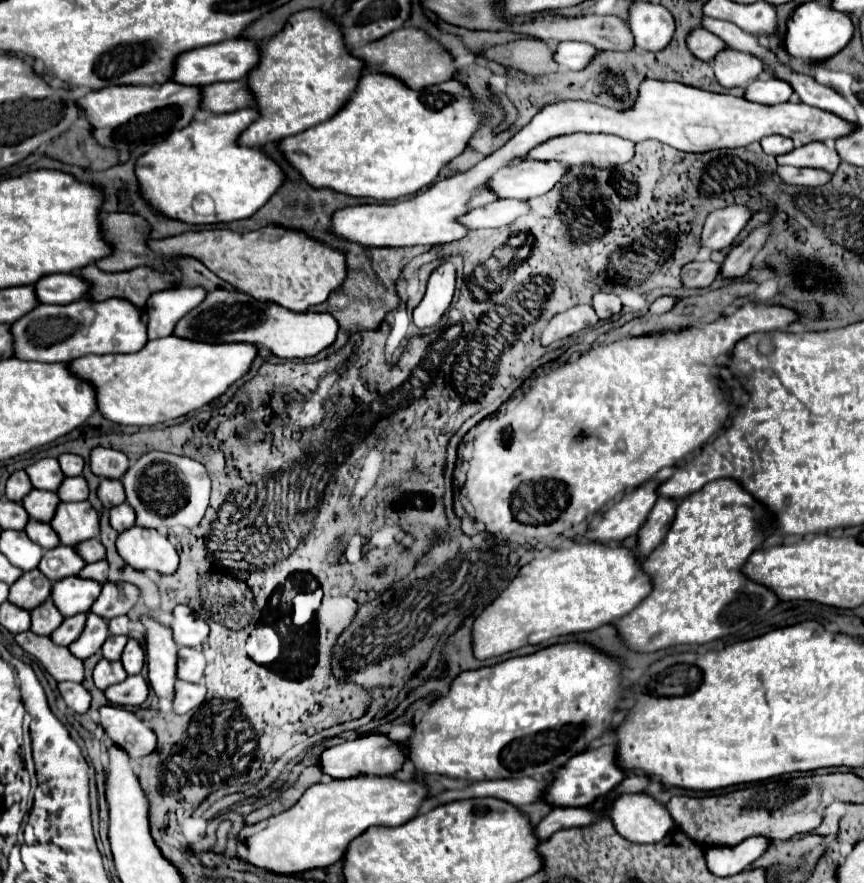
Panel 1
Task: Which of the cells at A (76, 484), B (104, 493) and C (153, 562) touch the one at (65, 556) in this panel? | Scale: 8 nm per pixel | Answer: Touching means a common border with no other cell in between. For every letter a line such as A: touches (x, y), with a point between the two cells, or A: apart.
A: apart
B: apart
C: apart

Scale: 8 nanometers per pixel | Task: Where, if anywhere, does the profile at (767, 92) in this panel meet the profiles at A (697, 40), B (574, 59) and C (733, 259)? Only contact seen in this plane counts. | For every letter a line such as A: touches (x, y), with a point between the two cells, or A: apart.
A: apart
B: apart
C: apart

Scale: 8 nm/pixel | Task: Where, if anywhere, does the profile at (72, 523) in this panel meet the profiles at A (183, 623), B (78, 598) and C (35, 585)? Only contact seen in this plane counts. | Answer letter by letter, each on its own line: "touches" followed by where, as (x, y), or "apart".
A: apart
B: apart
C: apart

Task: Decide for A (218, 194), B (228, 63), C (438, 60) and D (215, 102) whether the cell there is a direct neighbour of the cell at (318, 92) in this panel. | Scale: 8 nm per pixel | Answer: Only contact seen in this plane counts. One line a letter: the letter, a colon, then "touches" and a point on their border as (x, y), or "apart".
A: touches (244, 130)
B: touches (258, 61)
C: touches (358, 59)
D: touches (249, 90)

